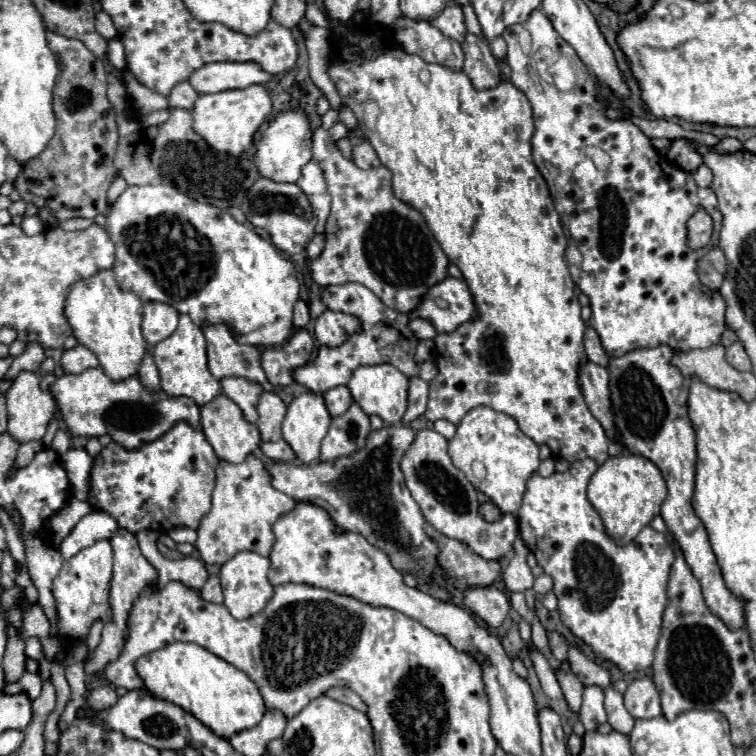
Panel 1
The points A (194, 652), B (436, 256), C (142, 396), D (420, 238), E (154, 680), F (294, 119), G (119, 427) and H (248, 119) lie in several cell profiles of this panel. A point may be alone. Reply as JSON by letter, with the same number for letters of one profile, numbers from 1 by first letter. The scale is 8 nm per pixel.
{"A":1,"B":2,"C":3,"D":2,"E":1,"F":4,"G":3,"H":5}

